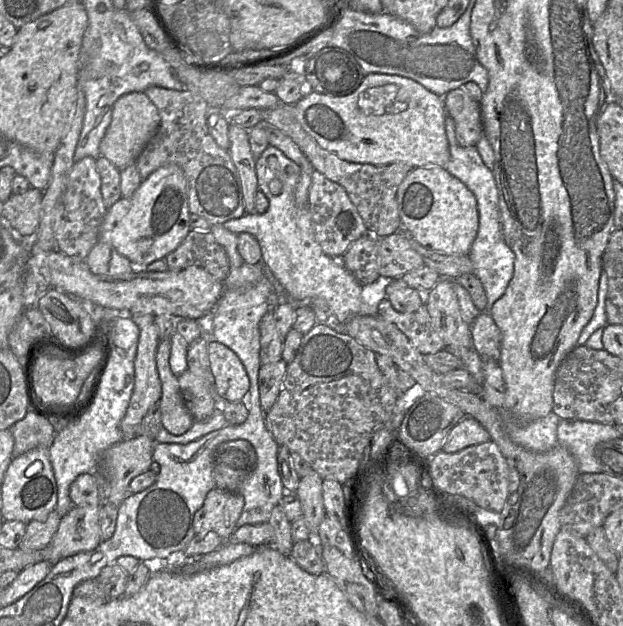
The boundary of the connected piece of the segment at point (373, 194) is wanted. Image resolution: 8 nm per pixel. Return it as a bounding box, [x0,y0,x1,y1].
[263,103,413,237]

